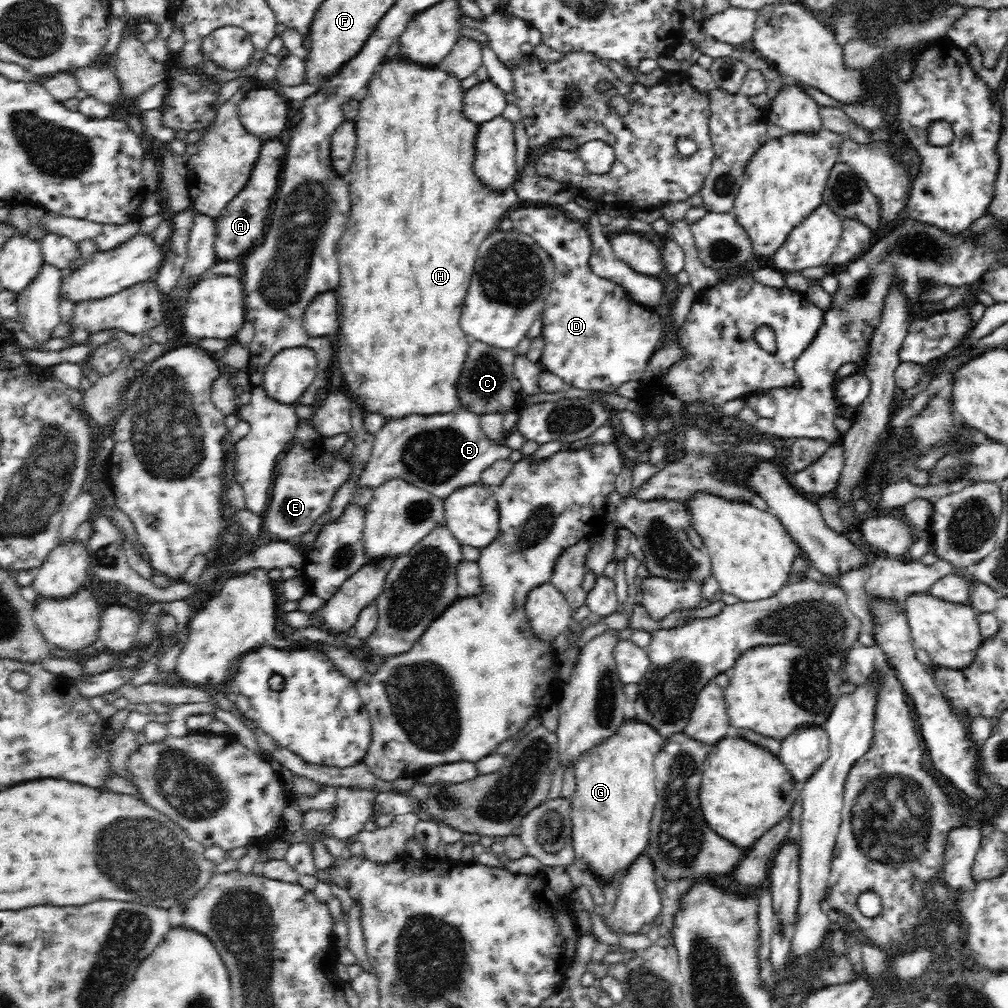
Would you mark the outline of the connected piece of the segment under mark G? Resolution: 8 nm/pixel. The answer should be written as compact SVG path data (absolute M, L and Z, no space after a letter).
M630 719L616 734L609 736L604 743L594 747L589 754L576 764L574 770L575 792L568 798L571 807L572 830L570 846L574 849L574 861L599 886L612 887L616 872L626 870L645 854L651 835L651 820L658 802L654 762L657 752L664 746L665 738L644 723Z

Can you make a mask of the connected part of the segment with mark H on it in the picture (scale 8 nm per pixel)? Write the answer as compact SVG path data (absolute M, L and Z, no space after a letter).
M388 60L380 67L376 75L370 80L364 91L365 95L355 105L357 114L354 119L357 135L357 150L348 168L343 175L349 184L350 198L354 200L351 204L350 224L338 242L338 262L340 262L339 286L333 290L337 296L339 304L339 316L342 320L340 332L338 332L338 348L336 348L336 358L338 358L338 368L342 372L344 380L344 390L346 395L352 399L363 411L376 412L382 414L387 422L394 418L403 418L412 415L441 415L446 413L465 410L466 404L458 396L457 386L460 380L462 366L466 362L466 354L470 348L470 342L466 334L460 328L460 310L464 304L464 296L468 294L470 278L474 272L474 264L478 258L478 248L480 242L490 236L499 228L500 222L512 210L517 210L522 206L534 205L524 201L518 193L510 187L501 194L494 194L494 191L486 190L486 186L478 182L471 170L471 161L474 160L475 137L478 133L479 125L462 118L460 108L462 108L462 94L464 89L461 81L449 76L441 68L429 70L418 64L410 62L399 62L399 60Z

